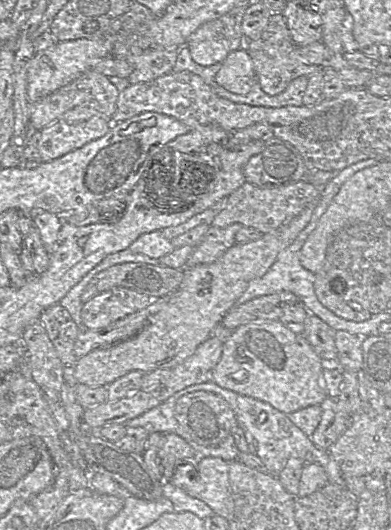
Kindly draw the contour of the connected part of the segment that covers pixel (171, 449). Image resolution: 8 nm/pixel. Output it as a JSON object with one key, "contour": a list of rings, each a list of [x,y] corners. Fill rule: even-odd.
{"contour":[[[174,433],[164,434],[163,443],[158,452],[159,462],[165,468],[165,476],[169,480],[173,477],[173,470],[184,464],[184,459],[194,459],[198,456],[191,445]]]}

